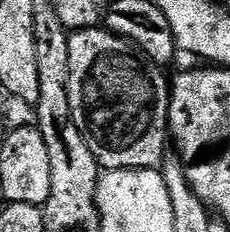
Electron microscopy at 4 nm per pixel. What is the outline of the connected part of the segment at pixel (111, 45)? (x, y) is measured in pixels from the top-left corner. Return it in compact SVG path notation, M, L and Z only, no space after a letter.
M106 28L74 31L69 37L69 108L71 119L83 133L83 139L93 152L95 161L104 171L154 170L162 167L169 153L169 123L171 88L164 67L154 62L135 43Z

